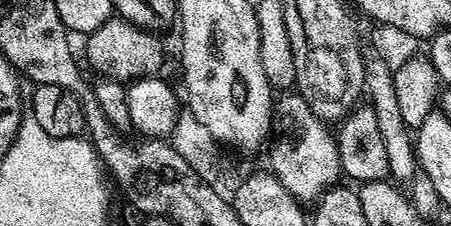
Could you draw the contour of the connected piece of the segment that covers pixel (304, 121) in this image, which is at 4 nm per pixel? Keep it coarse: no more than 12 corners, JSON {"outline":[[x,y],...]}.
{"outline":[[297,93],[273,107],[270,174],[300,204],[340,182],[334,134]]}

